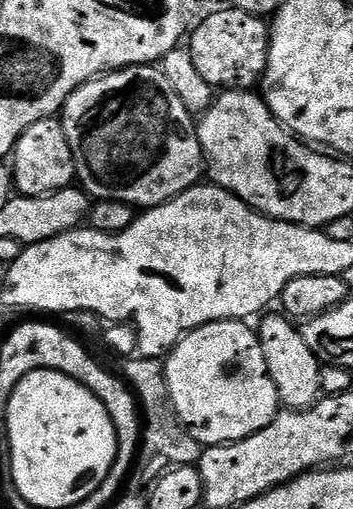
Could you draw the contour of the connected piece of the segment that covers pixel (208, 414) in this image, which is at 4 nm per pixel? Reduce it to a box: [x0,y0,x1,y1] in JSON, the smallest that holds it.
[165,320,281,446]

